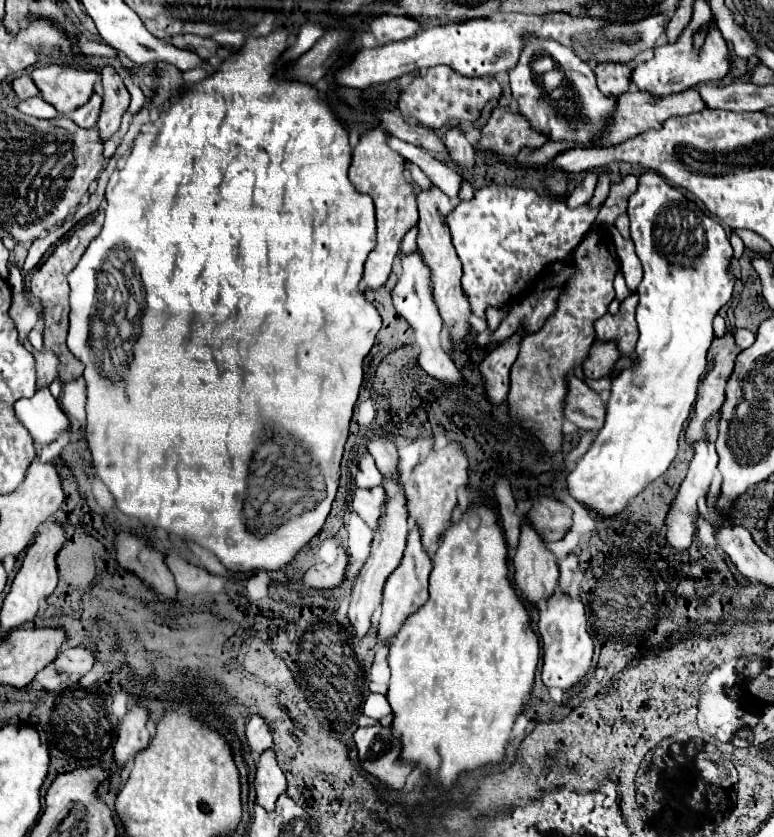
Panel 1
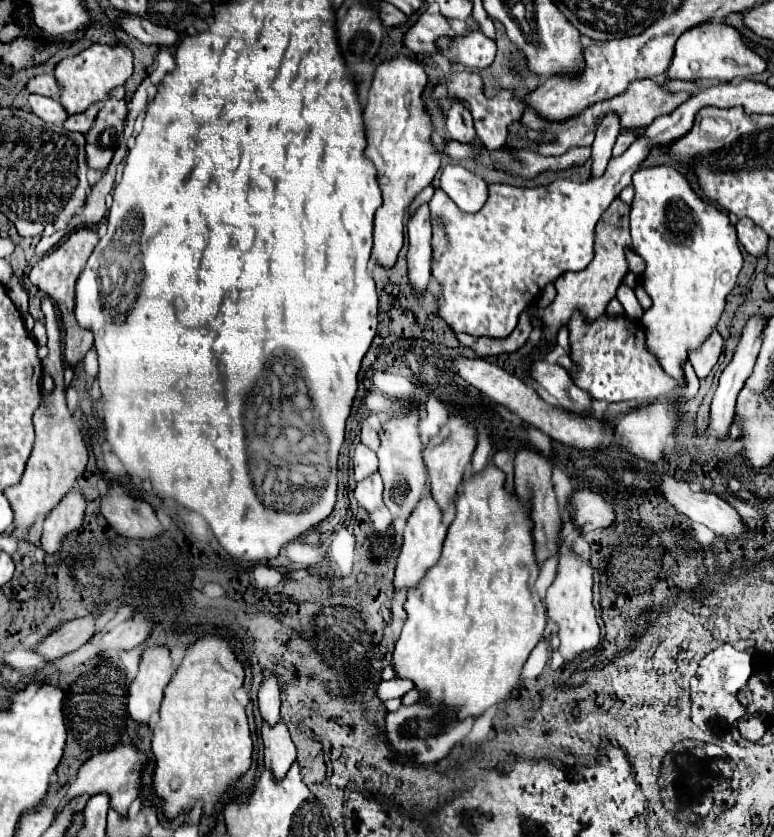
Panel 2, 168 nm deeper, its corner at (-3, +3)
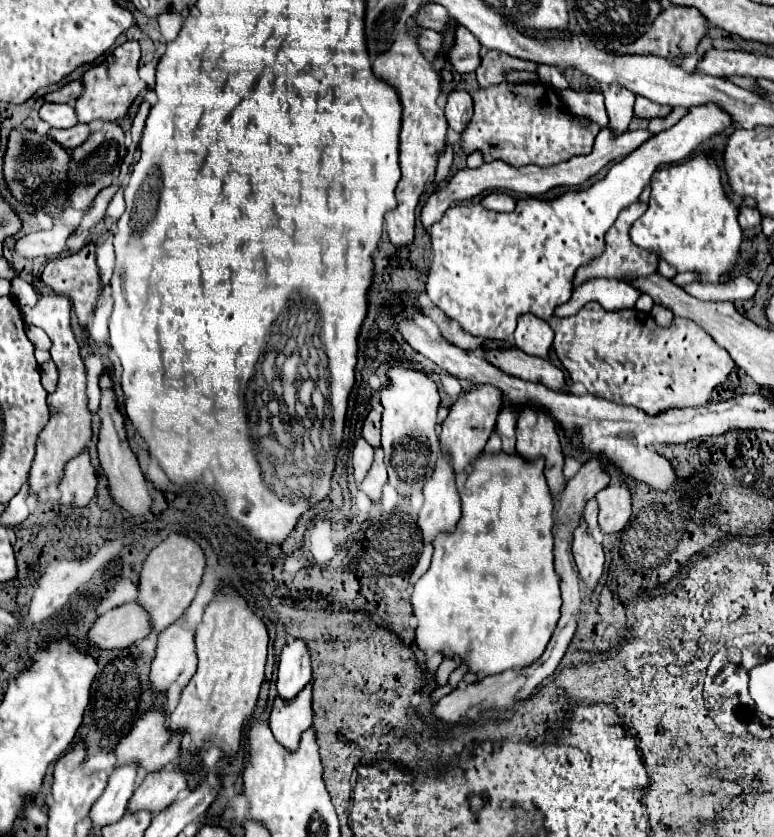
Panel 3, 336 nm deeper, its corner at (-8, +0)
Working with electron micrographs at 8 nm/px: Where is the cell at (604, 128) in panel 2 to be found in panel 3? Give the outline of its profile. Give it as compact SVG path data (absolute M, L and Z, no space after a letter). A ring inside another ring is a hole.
M608 85L604 87L604 99L608 109L608 127L612 137L618 137L620 133L628 131L628 123L634 117L634 93L624 89L622 85Z

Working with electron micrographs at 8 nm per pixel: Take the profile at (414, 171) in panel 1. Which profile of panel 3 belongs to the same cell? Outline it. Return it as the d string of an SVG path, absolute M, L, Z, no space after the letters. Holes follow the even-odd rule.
M690 107L688 113L670 129L652 135L644 141L636 151L626 155L622 161L614 163L604 179L596 181L592 187L582 191L566 191L554 199L518 199L516 209L510 213L488 211L480 203L468 205L452 205L444 213L444 217L432 225L432 249L434 261L426 281L426 293L430 301L442 309L450 319L458 321L460 327L476 337L488 339L508 339L514 335L518 317L524 313L538 315L542 319L550 319L556 305L562 305L572 295L572 277L580 265L590 263L594 257L604 251L604 235L616 221L618 213L634 203L640 193L646 189L650 175L666 163L676 163L692 155L704 141L732 127L732 119L724 115L718 107Z

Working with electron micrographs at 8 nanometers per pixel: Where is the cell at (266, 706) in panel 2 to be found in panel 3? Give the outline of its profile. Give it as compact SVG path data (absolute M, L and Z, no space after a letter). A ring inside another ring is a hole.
M292 641L284 645L278 665L276 691L280 699L294 699L310 683L310 655L302 641Z

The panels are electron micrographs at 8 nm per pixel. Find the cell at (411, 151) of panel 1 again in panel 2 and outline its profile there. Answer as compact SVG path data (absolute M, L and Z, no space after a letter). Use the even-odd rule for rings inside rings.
M447 166L441 174L441 190L463 210L479 212L487 200L487 184L463 166Z

